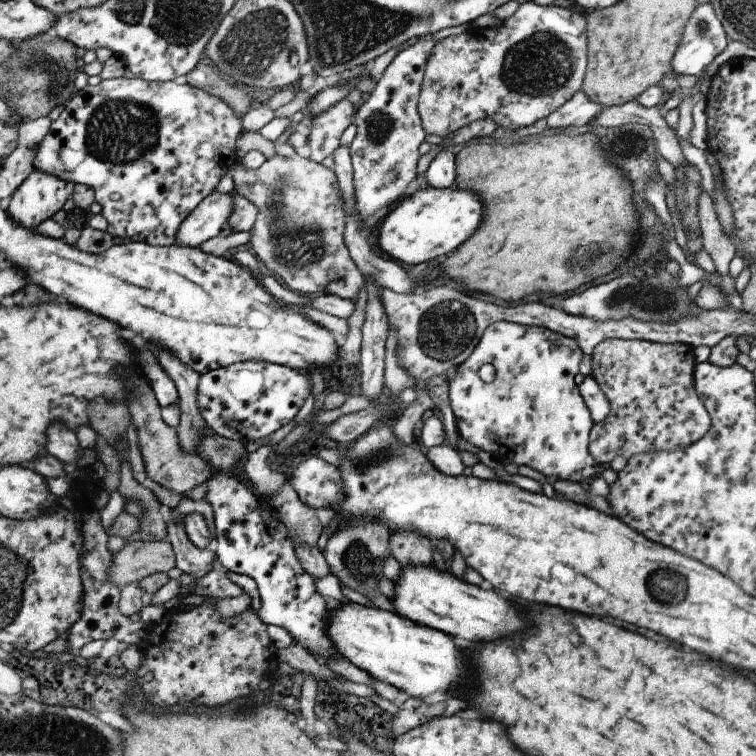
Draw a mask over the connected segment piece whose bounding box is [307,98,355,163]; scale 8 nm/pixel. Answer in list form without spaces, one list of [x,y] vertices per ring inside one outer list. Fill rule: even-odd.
[[[342,98],[340,102],[332,104],[326,112],[312,118],[307,135],[312,161],[322,162],[338,150],[344,130],[353,124],[354,108],[354,105]]]

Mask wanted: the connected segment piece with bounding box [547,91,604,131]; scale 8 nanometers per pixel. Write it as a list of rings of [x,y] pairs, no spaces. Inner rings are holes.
[[[583,91],[574,94],[567,102],[564,102],[557,110],[554,110],[548,118],[549,131],[554,128],[568,128],[568,126],[584,126],[590,124],[590,120],[602,110],[604,106],[598,102],[592,102]]]

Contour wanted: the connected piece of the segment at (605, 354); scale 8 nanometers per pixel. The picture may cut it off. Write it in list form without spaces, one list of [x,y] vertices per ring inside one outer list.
[[[612,338],[600,342],[591,353],[591,376],[612,404],[604,421],[595,424],[590,432],[590,454],[602,467],[608,467],[614,458],[628,460],[636,454],[653,451],[684,449],[698,442],[710,429],[709,407],[698,397],[694,387],[694,370],[697,361],[694,348],[681,343],[656,343],[646,340]]]

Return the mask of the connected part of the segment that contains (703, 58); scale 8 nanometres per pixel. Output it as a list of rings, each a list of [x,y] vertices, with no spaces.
[[[710,3],[700,4],[698,8],[694,10],[694,14],[690,16],[686,28],[684,28],[684,34],[682,34],[682,40],[676,48],[676,54],[670,62],[670,68],[676,72],[676,75],[688,75],[688,76],[701,76],[707,69],[712,61],[724,52],[724,49],[728,46],[730,39],[726,35],[726,30],[722,26],[722,22],[718,20],[714,8]]]

